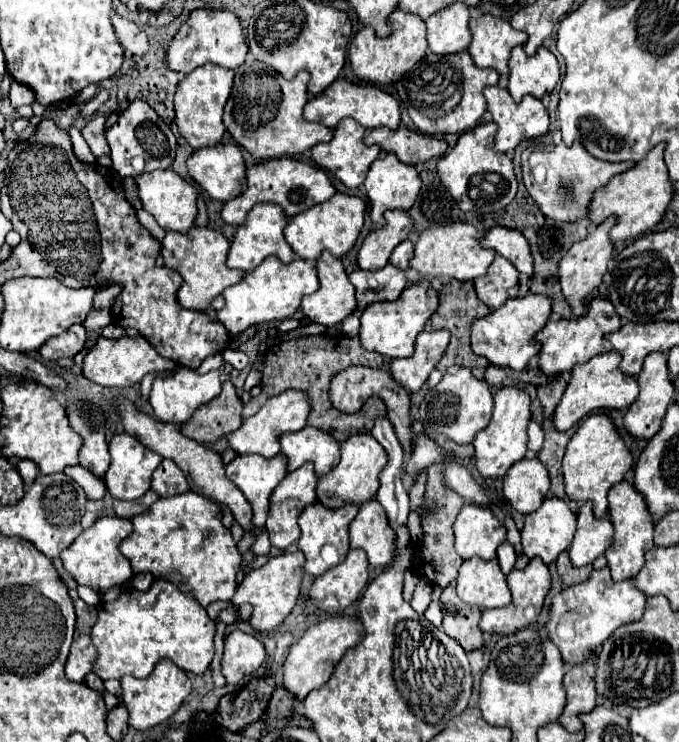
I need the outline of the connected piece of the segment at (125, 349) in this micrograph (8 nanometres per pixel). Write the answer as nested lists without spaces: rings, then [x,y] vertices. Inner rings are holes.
[[[100,336],[94,344],[94,348],[86,354],[82,374],[100,384],[100,386],[134,386],[138,384],[148,372],[162,372],[162,370],[174,370],[176,364],[170,358],[160,356],[154,346],[150,346],[142,336],[122,336],[118,340]]]

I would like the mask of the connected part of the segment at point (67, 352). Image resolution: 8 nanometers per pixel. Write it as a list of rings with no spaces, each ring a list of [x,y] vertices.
[[[82,324],[70,326],[66,334],[60,334],[58,338],[52,338],[40,348],[40,354],[44,360],[60,360],[60,358],[74,358],[86,344],[86,330]]]

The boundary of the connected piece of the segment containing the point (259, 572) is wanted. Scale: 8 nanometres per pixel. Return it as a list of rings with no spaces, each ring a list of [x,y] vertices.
[[[288,550],[288,552],[280,554],[280,556],[270,558],[262,568],[256,568],[250,574],[246,574],[244,582],[236,588],[232,604],[234,604],[234,608],[238,608],[242,604],[252,604],[254,612],[248,618],[250,626],[260,630],[260,632],[270,632],[294,608],[296,598],[300,594],[302,576],[304,576],[304,554],[300,550]]]

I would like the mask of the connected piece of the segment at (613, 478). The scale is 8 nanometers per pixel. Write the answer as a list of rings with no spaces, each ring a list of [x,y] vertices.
[[[592,414],[588,416],[580,428],[574,432],[568,442],[568,450],[562,462],[566,492],[574,502],[592,502],[596,518],[604,518],[608,514],[608,490],[624,480],[624,474],[632,468],[632,452],[624,444],[618,434],[612,418],[608,414]]]

